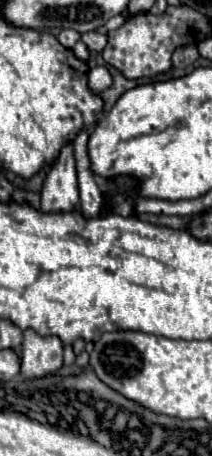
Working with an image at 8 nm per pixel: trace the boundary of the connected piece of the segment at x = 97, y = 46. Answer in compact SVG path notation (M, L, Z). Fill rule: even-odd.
M90 31L90 33L82 35L82 41L84 41L92 51L102 53L102 49L104 49L106 43L108 43L108 37L102 35L102 33L98 33L98 31Z

